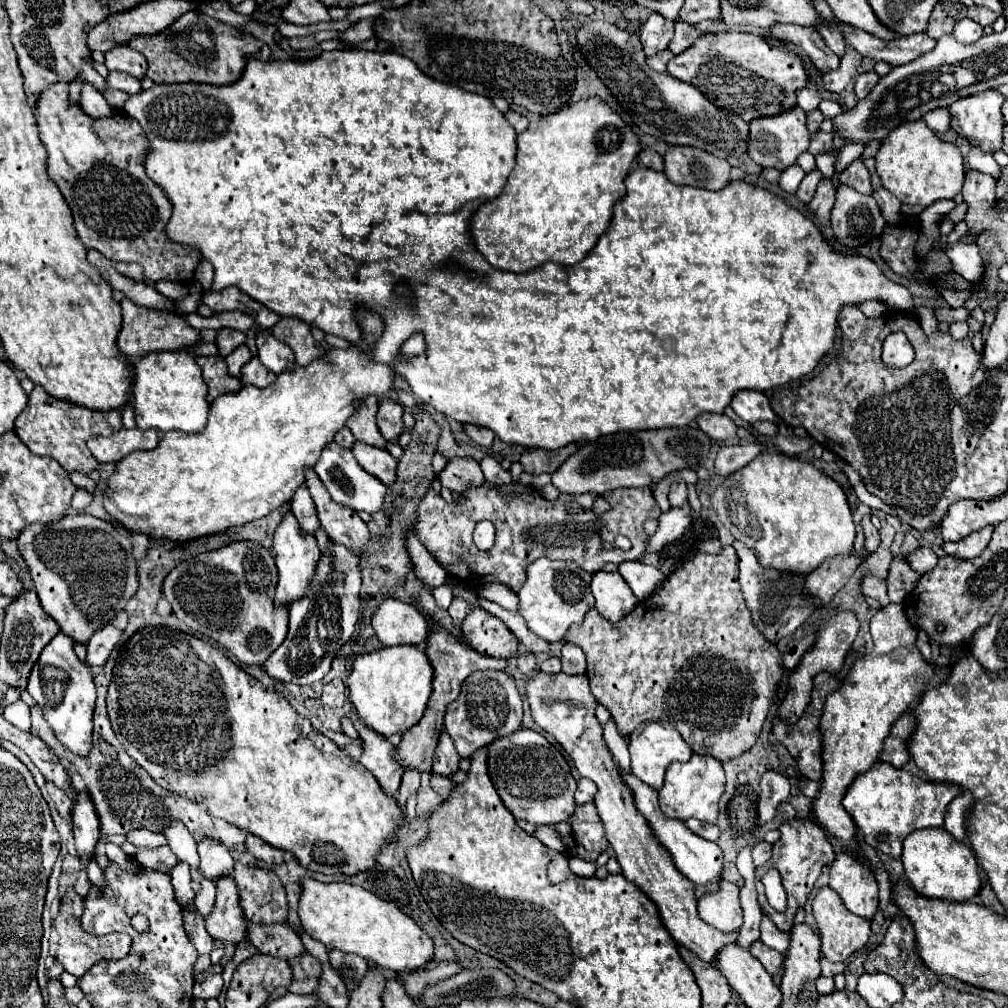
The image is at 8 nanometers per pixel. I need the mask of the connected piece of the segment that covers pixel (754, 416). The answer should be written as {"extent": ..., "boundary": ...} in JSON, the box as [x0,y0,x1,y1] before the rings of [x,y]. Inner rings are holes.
{"extent":[731,391,779,425],"boundary":[[[739,391],[733,401],[731,401],[733,411],[737,413],[739,419],[743,419],[745,423],[753,425],[757,421],[771,421],[771,423],[779,423],[779,417],[775,415],[775,411],[771,409],[769,399],[765,397],[765,393],[761,391]]]}

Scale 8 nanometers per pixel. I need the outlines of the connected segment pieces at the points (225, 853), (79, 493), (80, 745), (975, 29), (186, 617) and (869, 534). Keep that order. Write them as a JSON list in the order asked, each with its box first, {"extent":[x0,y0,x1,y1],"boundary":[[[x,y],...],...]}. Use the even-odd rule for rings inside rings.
[{"extent":[197,837,235,879],"boundary":[[[205,837],[197,843],[197,851],[201,859],[201,871],[207,879],[217,879],[221,875],[231,873],[235,861],[231,857],[231,849],[221,841]]]},{"extent":[73,489,93,513],"boundary":[[[77,489],[75,495],[73,495],[73,511],[77,511],[77,513],[85,511],[85,507],[87,507],[91,501],[93,501],[93,497],[91,497],[85,489]]]},{"extent":[27,633,95,755],"boundary":[[[57,633],[49,645],[41,651],[37,665],[33,665],[27,691],[41,705],[45,719],[49,721],[51,729],[57,733],[59,741],[77,755],[87,755],[91,749],[91,733],[93,733],[93,707],[95,707],[95,685],[87,665],[83,665],[75,651],[73,641]]]},{"extent":[953,17,983,43],"boundary":[[[965,17],[965,19],[961,19],[961,21],[955,25],[953,35],[955,35],[955,39],[957,39],[959,43],[975,43],[975,41],[983,35],[983,27],[977,25],[977,23],[973,23],[969,17]]]},{"extent":[163,541,287,665],"boundary":[[[239,541],[217,551],[181,561],[165,579],[163,593],[173,613],[193,635],[205,635],[245,665],[263,665],[287,635],[287,609],[273,605],[277,569],[273,555],[253,541]]]},{"extent":[861,515,879,553],"boundary":[[[865,515],[865,517],[861,519],[861,527],[863,527],[863,531],[865,531],[865,549],[867,549],[869,553],[873,553],[873,551],[877,549],[877,545],[879,545],[879,533],[877,533],[877,529],[875,529],[873,523],[871,523],[871,515]]]}]

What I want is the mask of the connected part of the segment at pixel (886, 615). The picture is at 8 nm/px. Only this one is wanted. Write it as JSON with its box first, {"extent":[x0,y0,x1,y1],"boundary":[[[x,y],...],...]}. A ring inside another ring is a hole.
{"extent":[813,603,935,853],"boundary":[[[891,603],[873,615],[871,637],[875,643],[873,653],[855,661],[841,689],[827,697],[821,717],[825,765],[823,785],[819,797],[813,801],[813,811],[819,825],[837,837],[841,847],[849,853],[857,851],[857,829],[841,801],[855,777],[879,761],[883,741],[889,735],[891,725],[909,711],[911,703],[919,699],[929,681],[935,677],[935,669],[921,657],[915,645],[917,633],[911,629],[911,623],[907,621],[901,605]]]}

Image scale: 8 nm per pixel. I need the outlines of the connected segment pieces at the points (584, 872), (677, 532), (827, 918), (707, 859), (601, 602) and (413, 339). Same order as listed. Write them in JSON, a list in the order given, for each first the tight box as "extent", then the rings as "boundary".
[{"extent":[569,857,597,877],"boundary":[[[569,857],[569,867],[579,877],[593,877],[595,875],[595,869],[597,869],[595,863],[581,861],[581,857]]]},{"extent":[647,505,691,553],"boundary":[[[685,505],[681,509],[669,509],[667,513],[661,513],[657,533],[647,543],[647,553],[659,551],[667,543],[679,539],[683,535],[683,531],[691,523],[691,515],[689,513],[691,513],[691,507],[689,505]]]},{"extent":[813,887,871,961],"boundary":[[[821,887],[815,893],[813,899],[813,917],[817,921],[817,933],[821,939],[821,951],[825,955],[825,959],[829,961],[847,961],[849,955],[853,955],[855,951],[863,949],[865,943],[869,941],[871,935],[871,919],[865,921],[865,917],[857,917],[853,913],[849,913],[841,901],[841,897],[837,897],[837,893],[833,893],[831,887]]]},{"extent":[617,765,723,887],"boundary":[[[617,765],[617,771],[621,773],[621,779],[625,781],[625,785],[629,787],[629,791],[633,793],[633,801],[637,805],[637,811],[645,817],[645,821],[649,823],[649,827],[653,829],[653,835],[655,839],[659,841],[659,845],[663,845],[663,849],[669,851],[675,867],[689,879],[693,881],[695,885],[705,885],[705,887],[715,887],[717,881],[719,881],[719,875],[721,875],[721,863],[723,863],[723,853],[721,849],[711,843],[711,841],[705,841],[701,837],[697,837],[695,833],[691,833],[683,821],[677,821],[677,819],[667,819],[661,811],[659,811],[659,803],[657,803],[657,791],[649,785],[645,785],[641,779],[637,779],[631,771],[625,771]]]},{"extent":[591,571,639,623],"boundary":[[[617,571],[593,573],[591,591],[595,597],[595,609],[613,623],[631,613],[639,603],[625,579]]]},{"extent":[399,333,427,357],"boundary":[[[413,333],[413,335],[401,345],[399,355],[401,355],[401,357],[417,357],[417,355],[425,353],[425,349],[427,349],[427,345],[425,345],[423,333]]]}]

